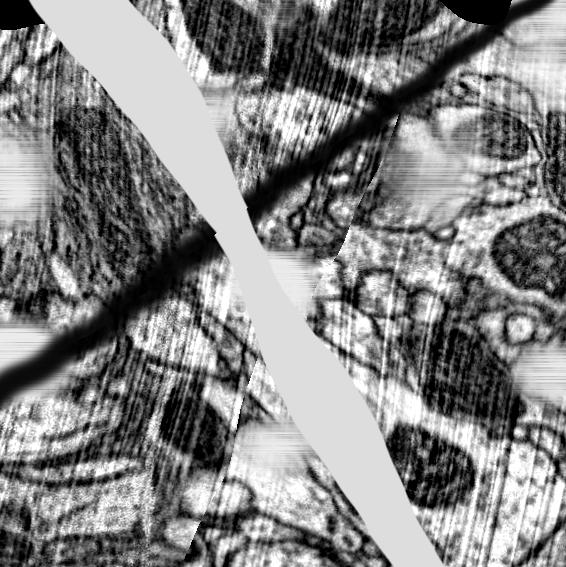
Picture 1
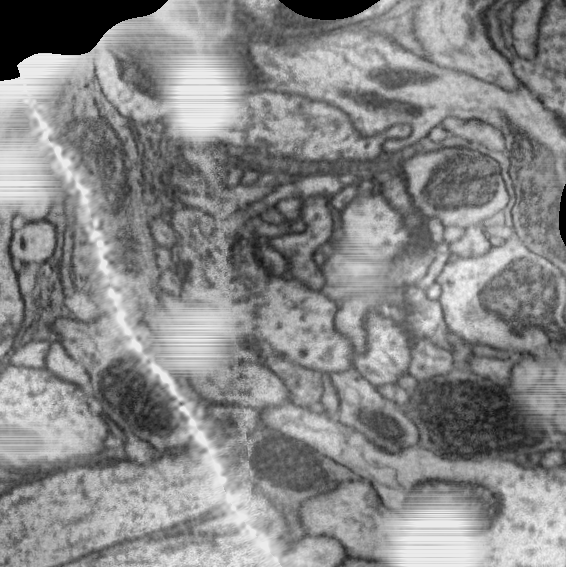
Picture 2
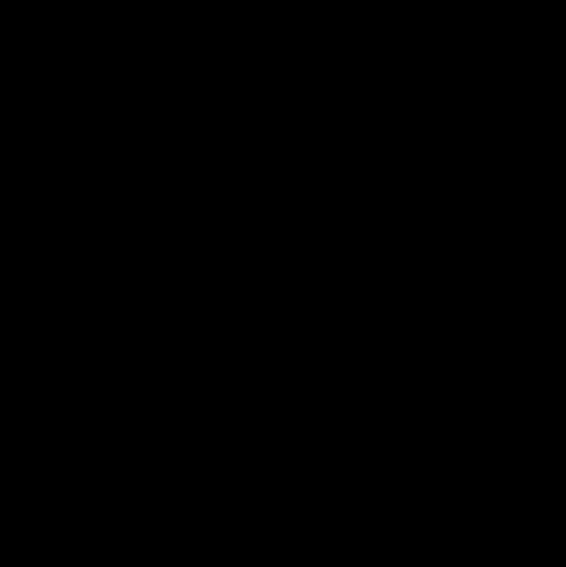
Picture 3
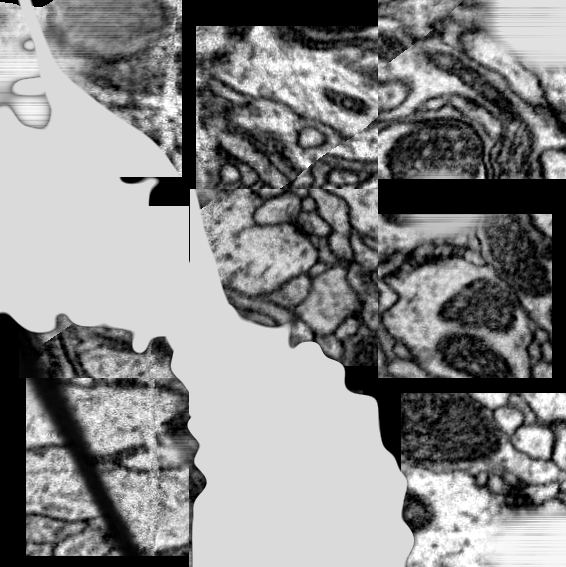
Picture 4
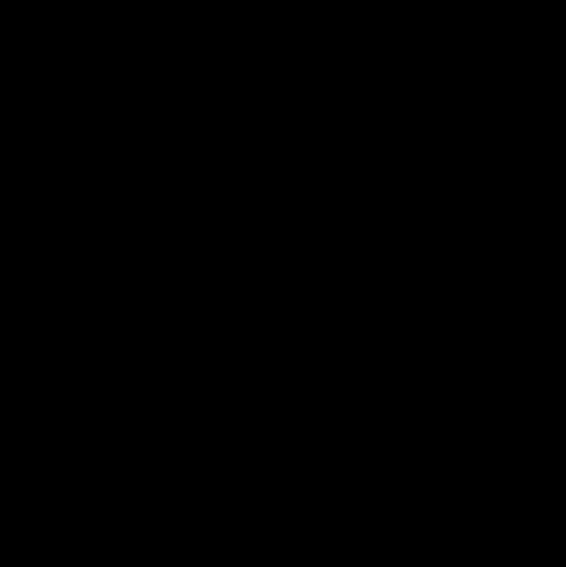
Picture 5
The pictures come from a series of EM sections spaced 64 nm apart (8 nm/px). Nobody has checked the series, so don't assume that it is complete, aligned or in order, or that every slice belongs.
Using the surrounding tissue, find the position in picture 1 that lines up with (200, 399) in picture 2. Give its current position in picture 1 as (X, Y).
(128, 346)

